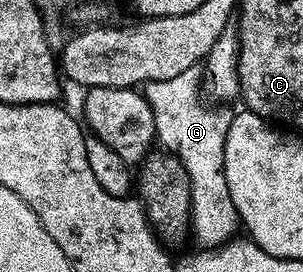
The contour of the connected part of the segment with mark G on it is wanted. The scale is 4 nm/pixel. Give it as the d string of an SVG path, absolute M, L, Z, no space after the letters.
M196 67L168 81L153 81L144 85L143 95L153 112L156 139L159 144L161 142L160 147L177 157L188 172L192 190L191 236L198 247L206 249L232 241L238 235L241 223L235 202L231 199L230 187L227 186L225 168L227 130L235 114L227 106L207 108L200 104L202 82L202 69Z

